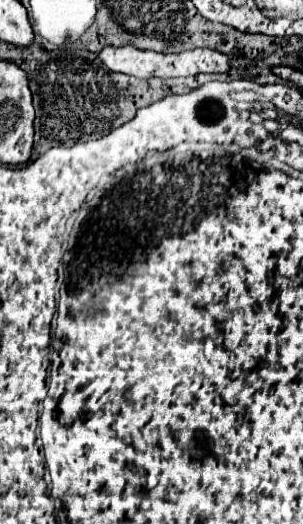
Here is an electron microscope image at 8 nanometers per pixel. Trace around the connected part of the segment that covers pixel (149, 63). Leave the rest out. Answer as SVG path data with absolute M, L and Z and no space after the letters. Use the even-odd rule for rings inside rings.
M126 45L126 47L116 47L116 49L104 47L98 57L110 71L126 73L138 79L150 79L150 77L168 79L168 77L190 77L198 73L226 73L228 71L228 57L212 49L194 49L194 51L184 51L178 55L164 55L156 51L140 51L132 45Z

